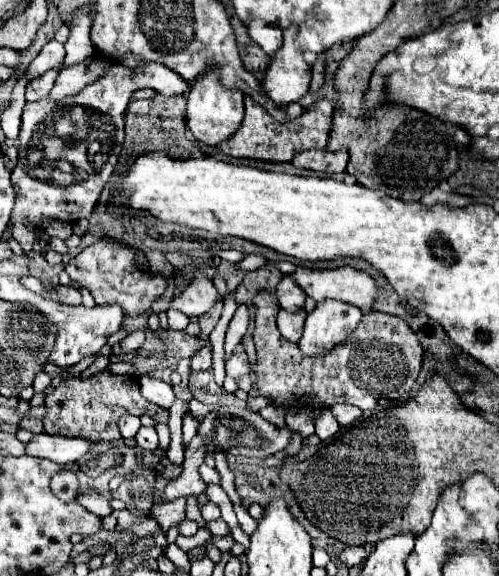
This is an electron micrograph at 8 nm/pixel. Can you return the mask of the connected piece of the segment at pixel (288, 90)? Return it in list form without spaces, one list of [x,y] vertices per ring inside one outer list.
[[[297,25],[285,29],[283,47],[271,57],[265,77],[261,79],[261,89],[277,107],[287,107],[289,103],[299,101],[311,83],[311,65],[305,61],[305,55],[295,47]]]

